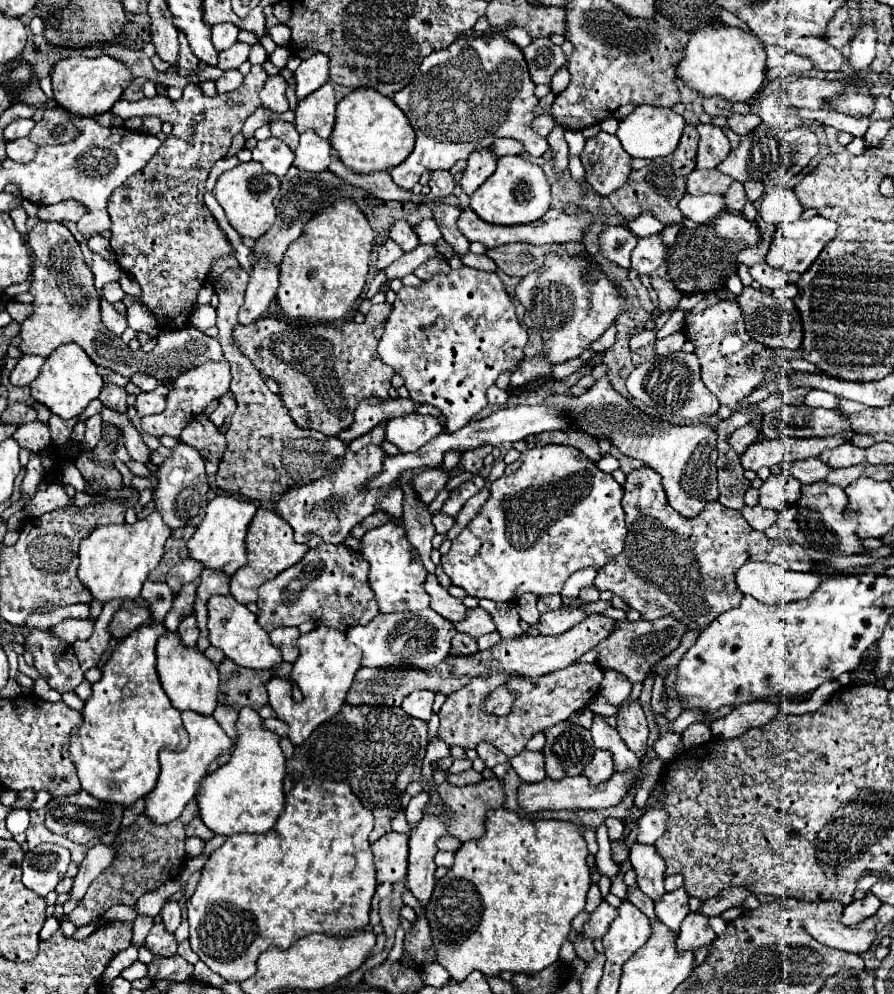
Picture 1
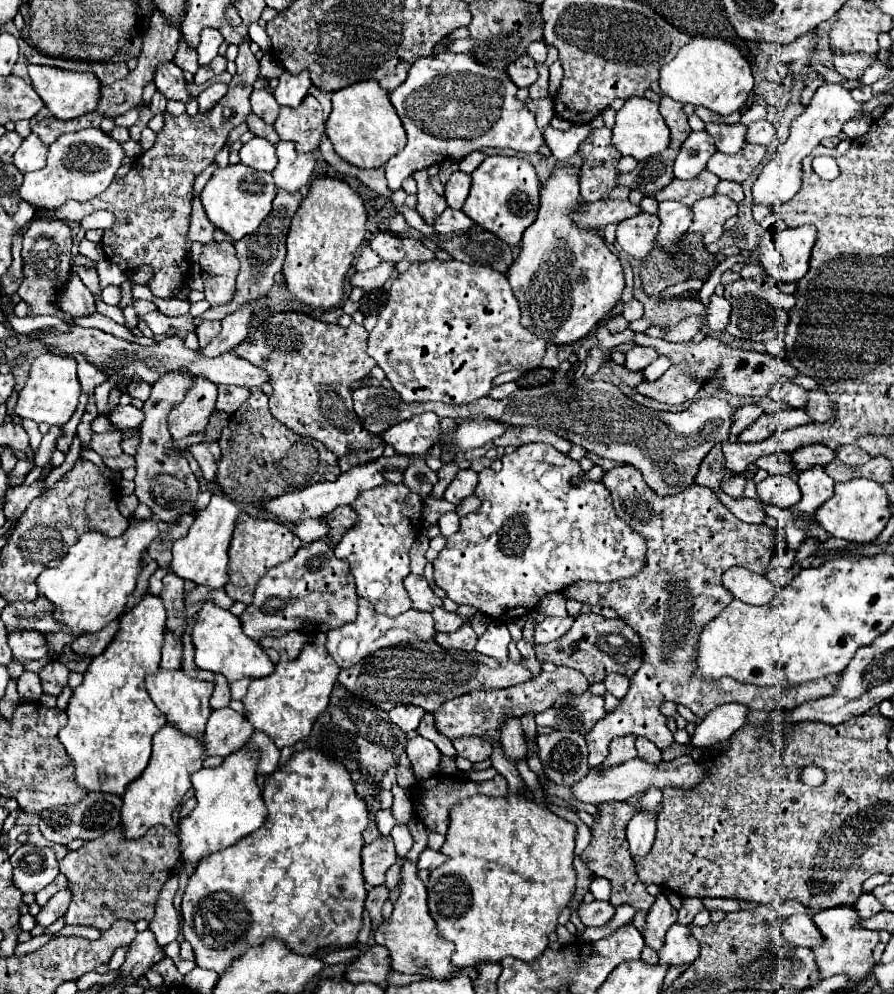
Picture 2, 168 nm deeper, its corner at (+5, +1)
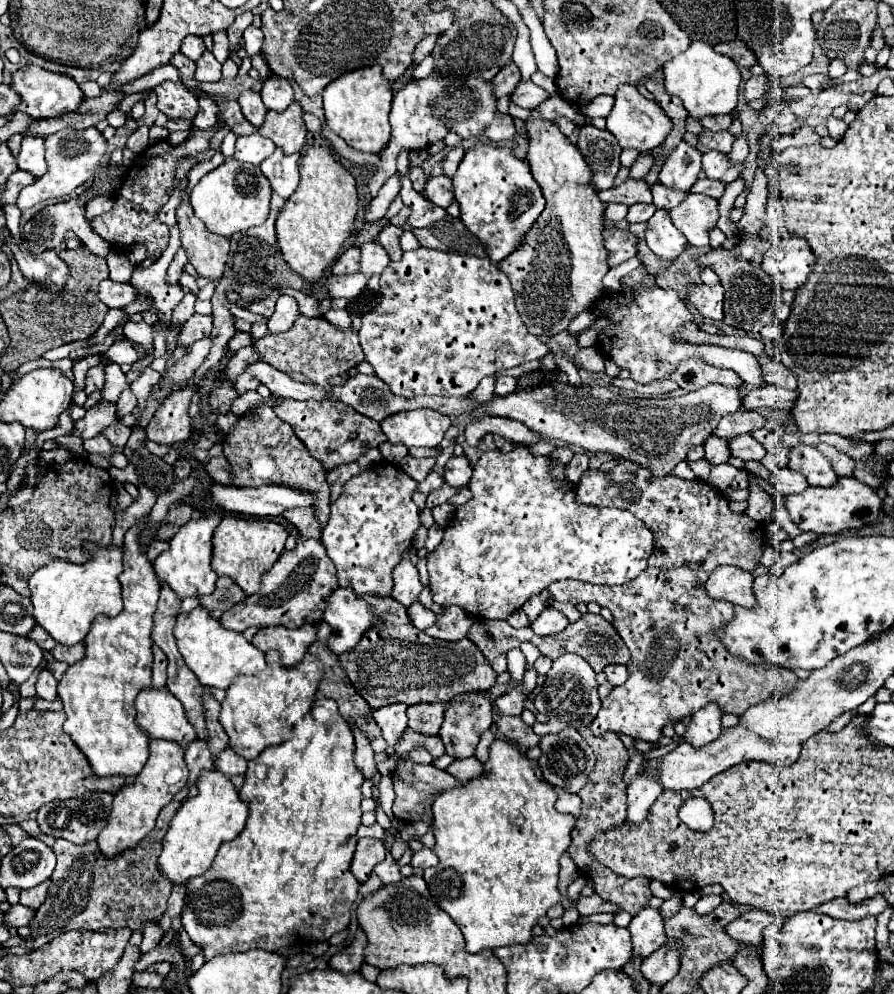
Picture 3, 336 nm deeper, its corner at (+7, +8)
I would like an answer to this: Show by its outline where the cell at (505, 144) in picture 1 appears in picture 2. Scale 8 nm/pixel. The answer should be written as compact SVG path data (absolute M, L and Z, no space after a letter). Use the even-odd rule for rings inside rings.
M474 151L474 153L470 153L466 159L462 159L460 163L458 163L458 169L462 171L462 173L472 173L482 161L484 161L484 153L480 153L480 151Z

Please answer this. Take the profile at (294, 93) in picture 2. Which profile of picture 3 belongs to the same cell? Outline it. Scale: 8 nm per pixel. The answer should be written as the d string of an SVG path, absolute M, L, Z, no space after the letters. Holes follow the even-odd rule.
M274 74L264 80L260 94L262 94L264 106L268 110L276 110L276 112L282 112L294 100L294 90L292 90L290 80L286 80L282 76L274 76Z

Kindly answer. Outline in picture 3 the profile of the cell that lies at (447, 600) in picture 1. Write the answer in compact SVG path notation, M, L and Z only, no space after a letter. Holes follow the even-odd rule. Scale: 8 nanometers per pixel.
M404 558L396 568L394 568L394 590L392 590L392 598L402 602L404 606L410 606L412 602L418 600L420 592L424 590L418 570L416 566Z

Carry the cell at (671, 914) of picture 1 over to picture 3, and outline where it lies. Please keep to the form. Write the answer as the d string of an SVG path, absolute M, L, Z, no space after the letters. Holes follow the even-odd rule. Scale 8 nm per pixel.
M644 908L636 914L628 926L634 944L634 956L650 956L654 950L662 946L666 940L666 932L662 928L664 916L658 908Z

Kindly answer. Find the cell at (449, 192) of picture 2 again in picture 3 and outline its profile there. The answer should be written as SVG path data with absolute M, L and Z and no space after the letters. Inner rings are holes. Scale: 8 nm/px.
M434 176L428 180L426 188L424 188L424 196L434 202L440 208L448 208L454 202L454 192L452 192L452 178L448 176Z

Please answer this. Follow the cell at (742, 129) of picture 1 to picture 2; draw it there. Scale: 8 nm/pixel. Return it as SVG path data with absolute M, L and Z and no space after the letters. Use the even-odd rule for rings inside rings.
M708 123L706 125L708 135L714 137L714 145L720 153L734 155L744 147L744 135L746 127L742 123L736 125L718 125L718 123Z

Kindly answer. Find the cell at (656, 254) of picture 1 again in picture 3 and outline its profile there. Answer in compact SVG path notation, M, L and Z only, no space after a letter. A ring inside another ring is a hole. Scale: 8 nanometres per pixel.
M632 204L632 206L628 208L626 220L628 220L630 224L636 224L636 222L648 222L648 220L652 218L654 212L656 212L654 204Z

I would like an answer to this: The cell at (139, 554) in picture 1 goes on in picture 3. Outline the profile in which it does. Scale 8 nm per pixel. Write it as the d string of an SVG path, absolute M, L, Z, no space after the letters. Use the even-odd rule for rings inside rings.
M86 540L84 548L90 552L90 560L84 564L74 564L64 558L52 558L46 566L38 568L30 576L30 600L34 604L36 622L46 628L46 632L60 644L72 646L86 638L90 624L96 616L116 616L122 610L120 598L120 572L122 572L122 546L102 546Z

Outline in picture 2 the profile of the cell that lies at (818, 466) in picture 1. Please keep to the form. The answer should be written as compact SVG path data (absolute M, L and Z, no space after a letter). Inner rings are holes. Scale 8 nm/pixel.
M770 453L770 455L764 455L760 459L756 459L754 463L758 469L764 469L768 471L770 475L778 475L778 473L786 473L786 475L794 475L798 473L790 461L790 455L788 453Z

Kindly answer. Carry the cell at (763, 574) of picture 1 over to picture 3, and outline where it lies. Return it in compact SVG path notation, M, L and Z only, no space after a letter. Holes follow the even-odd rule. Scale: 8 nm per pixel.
M724 564L710 574L706 582L706 590L712 598L720 598L738 606L752 608L756 604L752 584L754 584L754 576L750 572L738 566Z

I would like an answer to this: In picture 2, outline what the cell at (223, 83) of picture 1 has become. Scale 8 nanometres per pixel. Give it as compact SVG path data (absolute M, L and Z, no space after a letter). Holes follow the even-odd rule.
M214 83L214 85L210 85L206 91L202 91L202 93L198 95L198 109L200 109L200 113L210 111L210 109L226 95L226 89L228 89L228 85L224 85L224 83Z

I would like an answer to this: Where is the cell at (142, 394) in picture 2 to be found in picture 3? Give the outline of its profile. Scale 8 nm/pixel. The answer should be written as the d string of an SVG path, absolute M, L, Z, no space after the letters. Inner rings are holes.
M126 388L126 390L120 394L116 406L118 406L118 418L122 418L122 416L126 416L126 414L130 414L130 412L134 410L134 406L136 406L136 396L132 394L130 388Z

